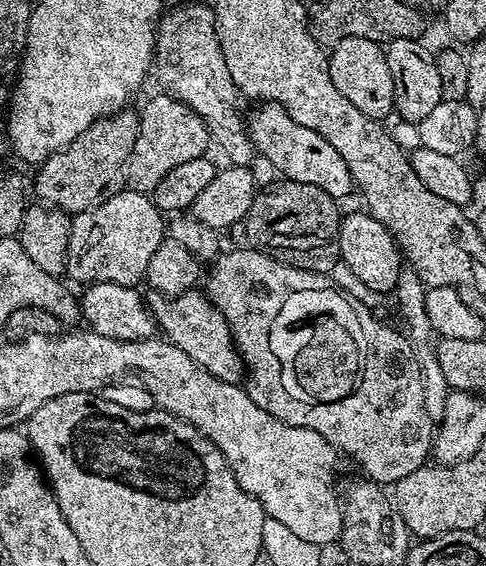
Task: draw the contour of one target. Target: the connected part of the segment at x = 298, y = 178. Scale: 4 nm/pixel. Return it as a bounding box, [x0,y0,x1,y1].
[248,102,355,200]

